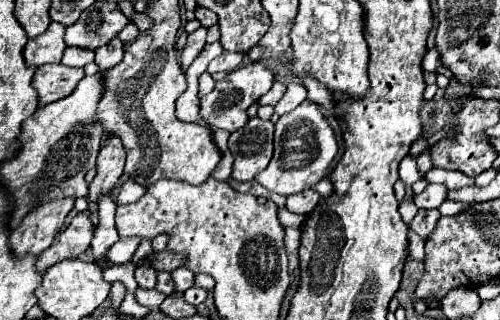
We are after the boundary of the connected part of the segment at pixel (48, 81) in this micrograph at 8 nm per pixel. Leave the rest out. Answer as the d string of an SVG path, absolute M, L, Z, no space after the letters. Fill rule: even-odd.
M46 64L36 68L32 84L38 90L40 106L66 98L68 94L74 92L76 84L82 78L84 78L82 68L70 68L64 64Z

